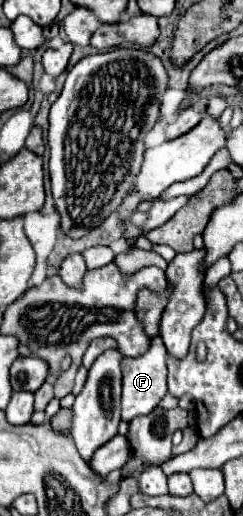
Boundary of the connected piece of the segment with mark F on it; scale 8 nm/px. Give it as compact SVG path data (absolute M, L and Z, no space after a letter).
M156 336L146 354L122 360L122 420L124 422L130 422L136 416L150 414L158 406L162 396L166 396L168 392L166 358L168 358L168 352L162 342L162 336Z

